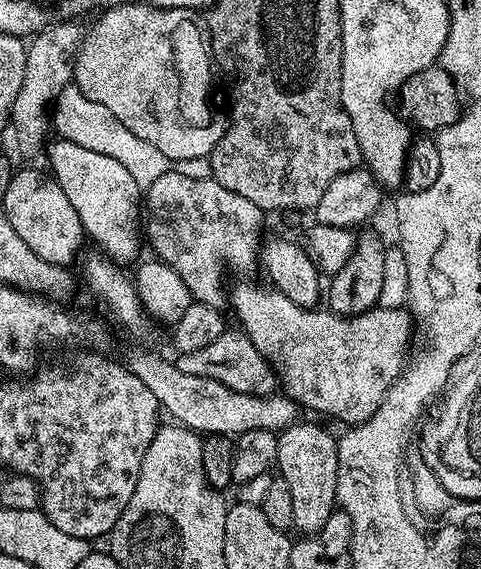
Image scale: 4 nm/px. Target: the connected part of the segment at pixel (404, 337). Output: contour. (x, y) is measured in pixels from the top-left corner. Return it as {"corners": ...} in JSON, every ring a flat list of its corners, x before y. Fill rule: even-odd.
{"corners":[[236,284,233,288,231,285,230,308,231,304,233,310,236,311,237,318,240,319,239,327,248,335,250,342,254,342,256,349,278,369,278,380,282,385,283,395,296,401,301,409,309,408,312,412,321,412,322,415,329,416,332,420,341,420,344,426,355,426,371,418,374,414,374,410,378,410,378,406,382,406,382,398,386,398,390,386,405,371,406,365,404,365,404,355,407,354,408,343,412,340,412,323,414,324,413,317,410,315,407,307,381,308,377,306,357,316,345,318,331,310,323,310,324,312,320,312,321,310,303,308,294,302,290,302,290,298,286,298,286,294,282,294,276,288,268,286,259,288,256,284]]}

